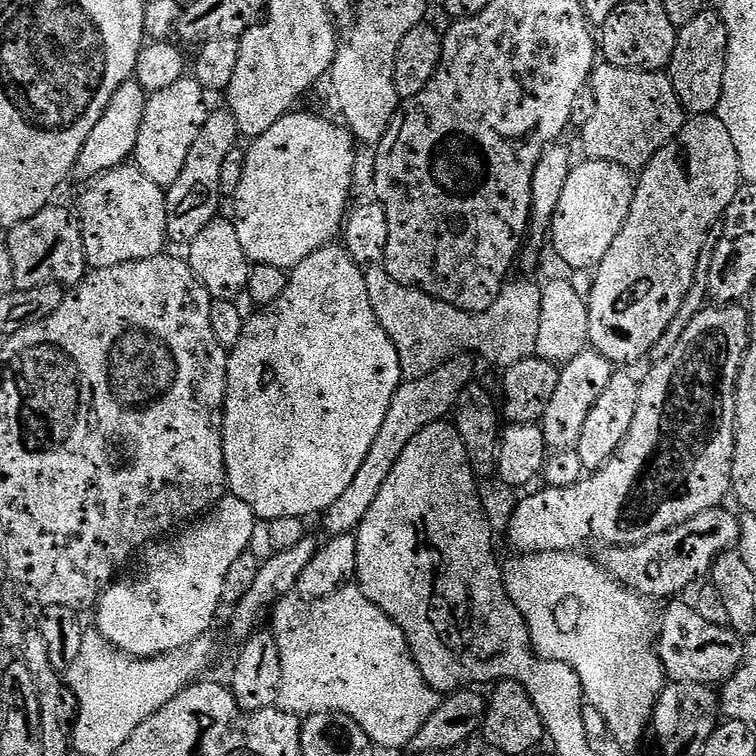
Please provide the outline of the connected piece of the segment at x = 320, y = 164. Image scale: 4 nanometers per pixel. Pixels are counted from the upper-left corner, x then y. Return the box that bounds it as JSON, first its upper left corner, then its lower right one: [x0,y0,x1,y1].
[234,110,358,270]

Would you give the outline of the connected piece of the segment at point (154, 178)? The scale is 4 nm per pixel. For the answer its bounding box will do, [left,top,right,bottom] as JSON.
[134,78,210,190]

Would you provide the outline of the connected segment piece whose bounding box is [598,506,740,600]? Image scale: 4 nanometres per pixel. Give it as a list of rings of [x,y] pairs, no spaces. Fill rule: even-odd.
[[[721,506],[702,510],[702,514],[694,514],[692,520],[687,520],[685,524],[674,526],[662,534],[654,534],[646,538],[640,544],[618,544],[605,547],[598,564],[604,572],[612,577],[616,583],[627,588],[629,592],[637,597],[653,596],[660,600],[663,596],[676,598],[679,592],[684,592],[695,580],[703,581],[711,573],[712,563],[720,557],[723,552],[735,549],[740,542],[740,527],[736,521],[737,513],[727,512],[727,507]]]

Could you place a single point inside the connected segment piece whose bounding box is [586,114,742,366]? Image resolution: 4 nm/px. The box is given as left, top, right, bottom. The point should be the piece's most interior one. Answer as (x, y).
(639, 287)

